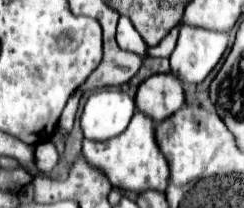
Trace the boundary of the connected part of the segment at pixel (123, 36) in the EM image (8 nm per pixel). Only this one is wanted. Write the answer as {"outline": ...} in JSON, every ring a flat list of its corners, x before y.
{"outline":[[127,17,119,19,117,43,125,51,133,51,133,53,137,53,141,57,147,57,147,43,141,39,141,35,135,31,135,27,131,25,131,21]]}

